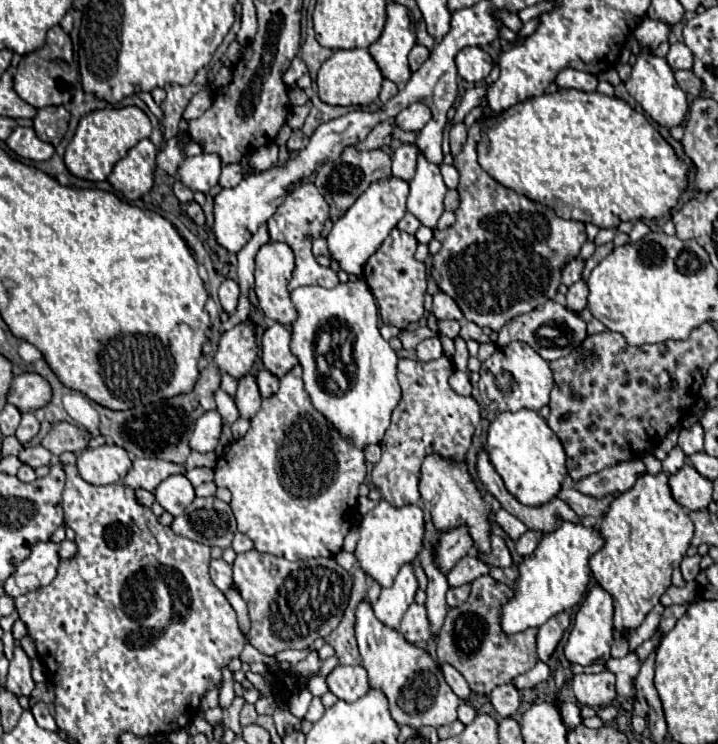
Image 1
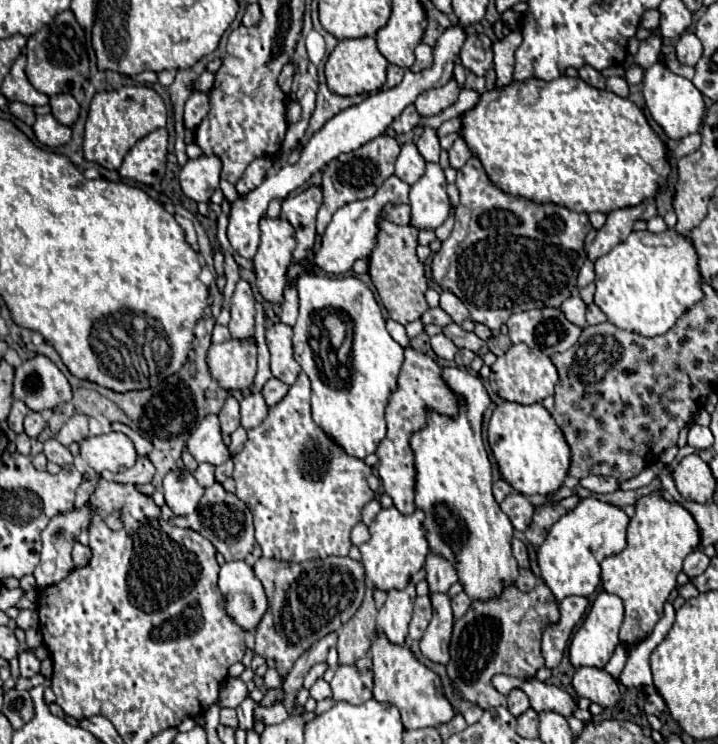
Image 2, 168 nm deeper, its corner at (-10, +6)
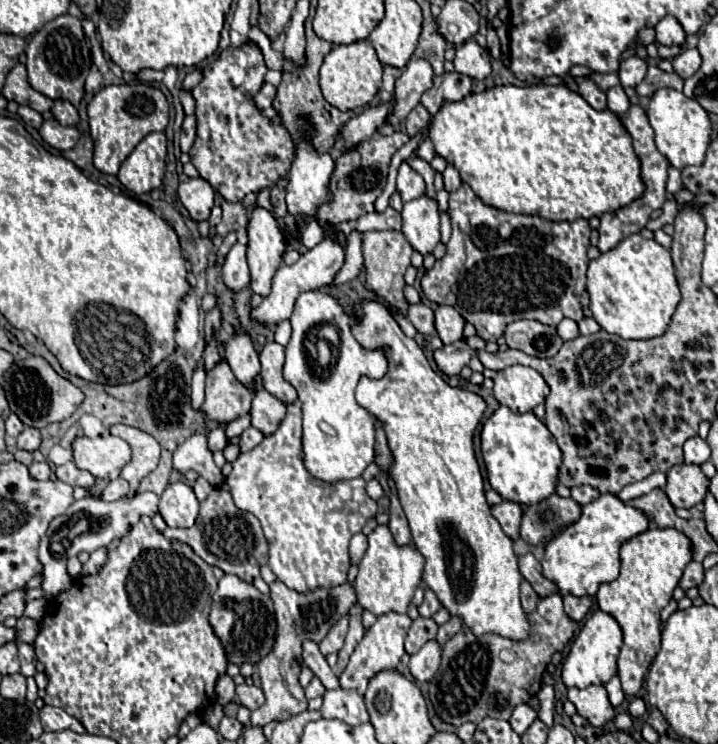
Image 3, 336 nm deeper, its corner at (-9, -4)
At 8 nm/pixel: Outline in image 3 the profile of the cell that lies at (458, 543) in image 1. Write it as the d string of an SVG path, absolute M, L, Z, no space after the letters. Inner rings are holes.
M424 586L424 602L422 602L422 606L418 608L420 616L432 616L432 614L436 614L440 608L442 608L442 602L438 600L438 596L436 596L428 586Z

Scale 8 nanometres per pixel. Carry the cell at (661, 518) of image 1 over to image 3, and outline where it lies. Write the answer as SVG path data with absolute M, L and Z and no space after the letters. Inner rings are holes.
M654 526L624 542L620 548L620 560L620 576L612 582L600 584L596 600L600 610L612 614L624 632L624 646L618 654L618 676L622 680L622 690L634 696L660 650L660 610L672 600L672 592L678 586L684 568L692 560L692 542L676 528Z

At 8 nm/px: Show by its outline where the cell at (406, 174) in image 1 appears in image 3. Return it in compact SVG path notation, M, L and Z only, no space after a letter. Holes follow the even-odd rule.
M402 162L400 168L398 168L396 190L398 190L398 194L402 196L404 202L420 198L424 194L424 180L416 170L412 170L406 162Z

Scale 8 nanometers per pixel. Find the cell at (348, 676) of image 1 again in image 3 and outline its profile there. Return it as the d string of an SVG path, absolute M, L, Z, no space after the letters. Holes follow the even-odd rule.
M344 688L328 690L324 694L324 704L320 712L324 718L338 718L350 726L368 722L364 698L356 690L344 690Z

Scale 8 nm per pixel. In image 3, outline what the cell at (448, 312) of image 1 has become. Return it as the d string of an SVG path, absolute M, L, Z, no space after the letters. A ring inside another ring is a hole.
M442 304L436 310L436 330L438 330L438 336L442 338L444 344L458 342L458 340L462 340L464 318L452 306Z

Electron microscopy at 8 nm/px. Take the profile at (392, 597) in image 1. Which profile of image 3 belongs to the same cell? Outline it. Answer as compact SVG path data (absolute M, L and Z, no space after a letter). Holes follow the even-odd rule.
M388 612L388 614L378 616L376 624L366 630L362 642L360 642L360 644L356 646L356 650L352 652L348 666L346 666L346 670L344 670L342 676L340 676L340 686L342 686L342 688L354 688L354 690L358 690L360 694L364 694L368 680L370 680L376 672L396 668L398 662L400 662L400 658L404 656L404 638L406 638L406 632L408 632L410 624L412 624L412 620L410 620L408 614Z

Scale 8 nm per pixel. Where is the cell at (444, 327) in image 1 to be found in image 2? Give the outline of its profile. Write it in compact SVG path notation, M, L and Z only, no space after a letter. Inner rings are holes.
M429 308L423 316L421 316L421 322L427 326L427 324L437 324L437 326L447 326L451 324L451 318L441 310L441 308Z

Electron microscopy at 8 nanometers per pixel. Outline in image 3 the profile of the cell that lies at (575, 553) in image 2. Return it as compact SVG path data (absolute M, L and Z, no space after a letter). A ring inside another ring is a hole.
M604 494L582 508L582 516L578 522L564 528L556 538L552 538L546 544L544 558L540 562L542 574L548 580L552 580L564 594L572 594L576 598L596 596L600 584L618 578L620 546L632 536L644 532L646 528L648 528L648 518L644 512L626 506L612 494Z

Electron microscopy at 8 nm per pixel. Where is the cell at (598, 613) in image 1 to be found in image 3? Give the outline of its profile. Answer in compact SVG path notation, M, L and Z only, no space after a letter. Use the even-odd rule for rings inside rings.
M602 610L592 612L586 618L580 634L572 642L568 658L564 660L562 682L568 688L570 686L586 688L586 686L592 686L592 684L606 684L616 674L616 658L618 658L620 646L622 646L620 624L608 612L602 612Z

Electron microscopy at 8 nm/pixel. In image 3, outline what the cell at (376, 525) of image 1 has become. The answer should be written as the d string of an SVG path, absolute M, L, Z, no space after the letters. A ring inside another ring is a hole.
M376 526L368 536L368 550L358 564L358 576L354 580L354 590L358 594L358 604L376 616L386 612L406 612L414 590L422 580L424 556L414 544L398 546L388 526Z

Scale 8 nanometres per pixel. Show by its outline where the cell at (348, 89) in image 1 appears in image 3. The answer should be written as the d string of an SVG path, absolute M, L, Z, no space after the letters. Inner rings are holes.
M368 40L334 46L320 68L320 88L324 98L338 110L354 110L372 102L382 86L382 64Z

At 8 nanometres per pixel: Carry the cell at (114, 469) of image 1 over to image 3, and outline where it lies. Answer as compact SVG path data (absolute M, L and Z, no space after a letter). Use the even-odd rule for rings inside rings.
M112 434L98 436L98 438L80 436L74 440L72 448L74 448L76 466L104 480L118 478L122 468L132 458L128 442Z

